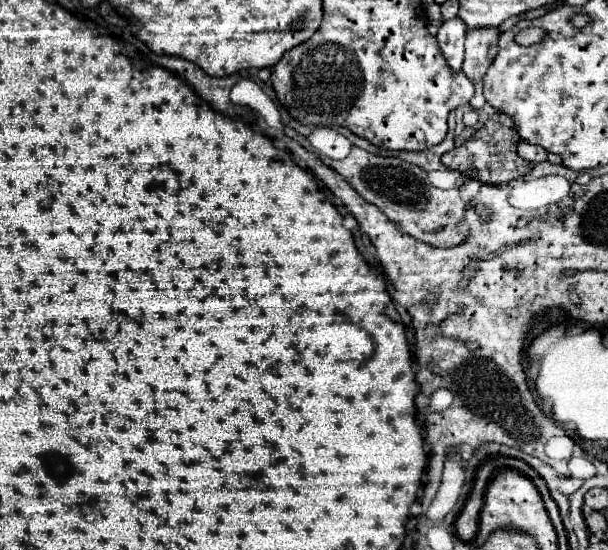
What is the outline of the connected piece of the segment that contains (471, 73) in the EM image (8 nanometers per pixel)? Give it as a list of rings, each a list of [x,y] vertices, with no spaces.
[[[497,29],[495,31],[467,31],[463,73],[475,85],[475,95],[469,101],[471,107],[475,107],[475,109],[481,109],[485,105],[483,75],[497,55],[497,39],[499,39]]]

